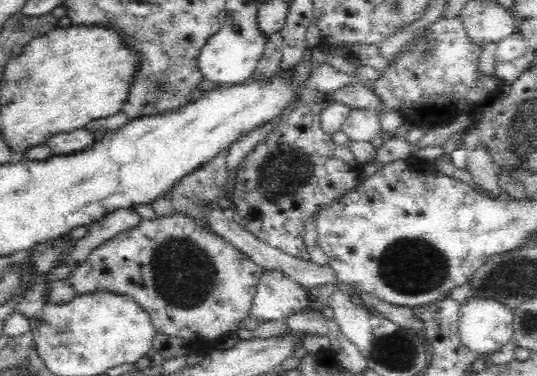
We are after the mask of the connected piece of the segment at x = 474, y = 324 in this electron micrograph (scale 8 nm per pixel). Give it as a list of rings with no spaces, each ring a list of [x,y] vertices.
[[[471,298],[460,308],[458,333],[477,356],[488,356],[513,339],[513,309],[496,298]]]

